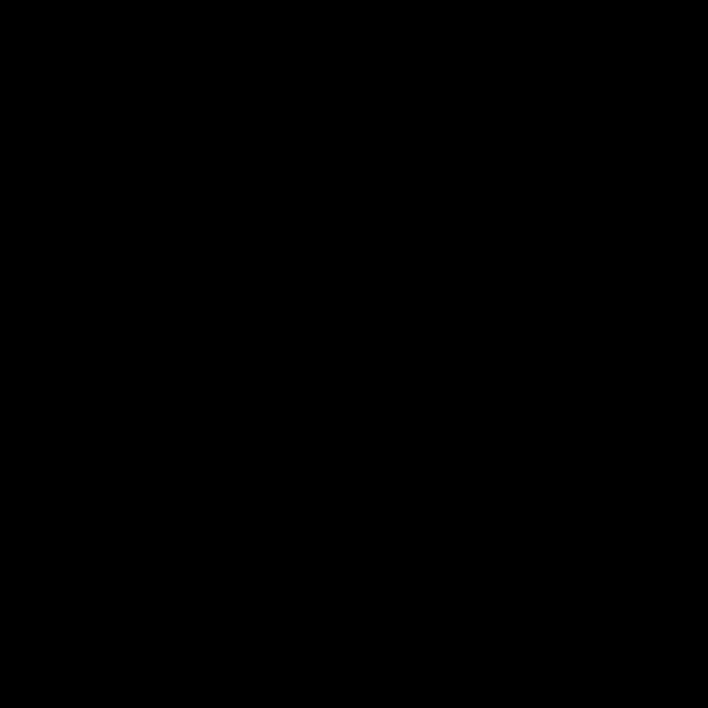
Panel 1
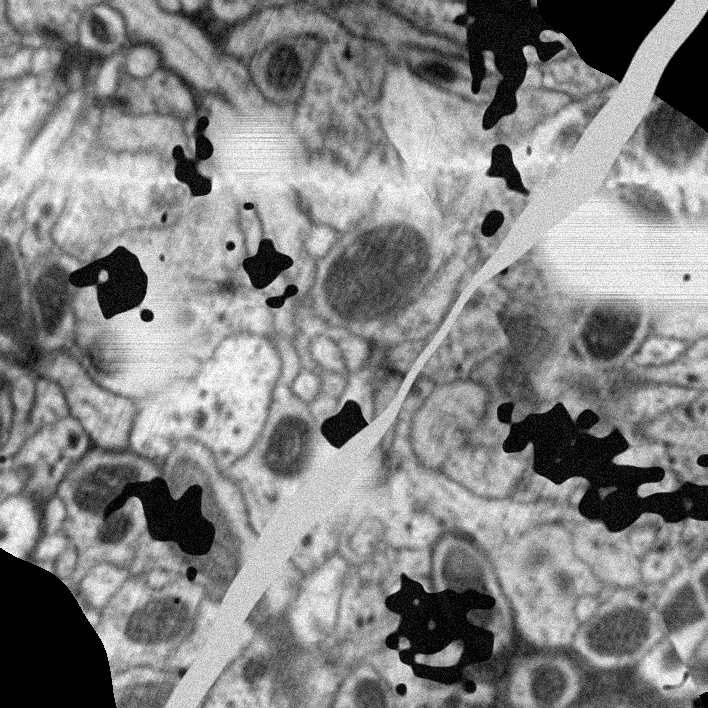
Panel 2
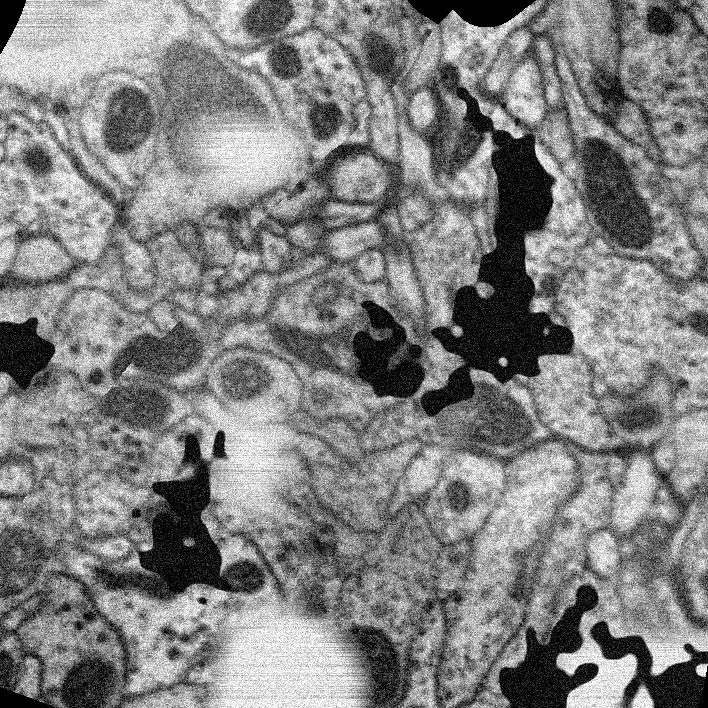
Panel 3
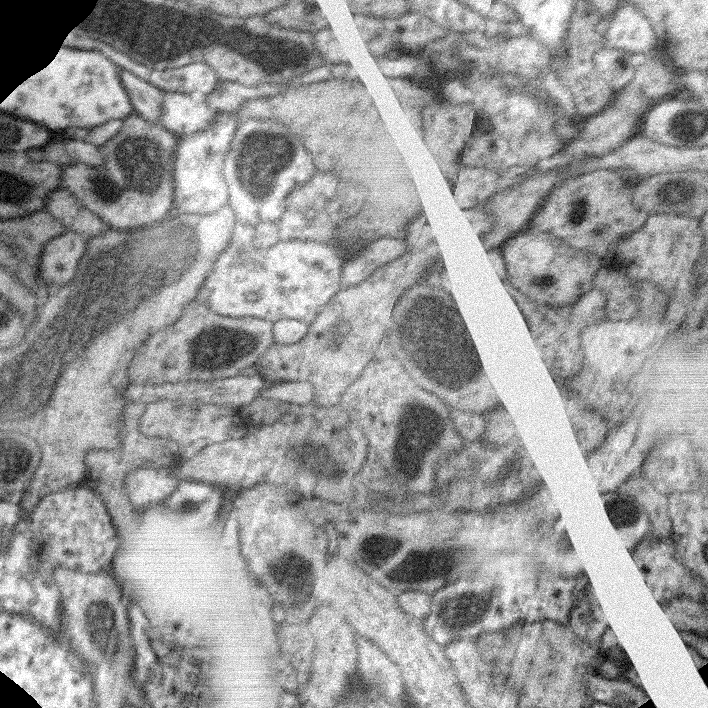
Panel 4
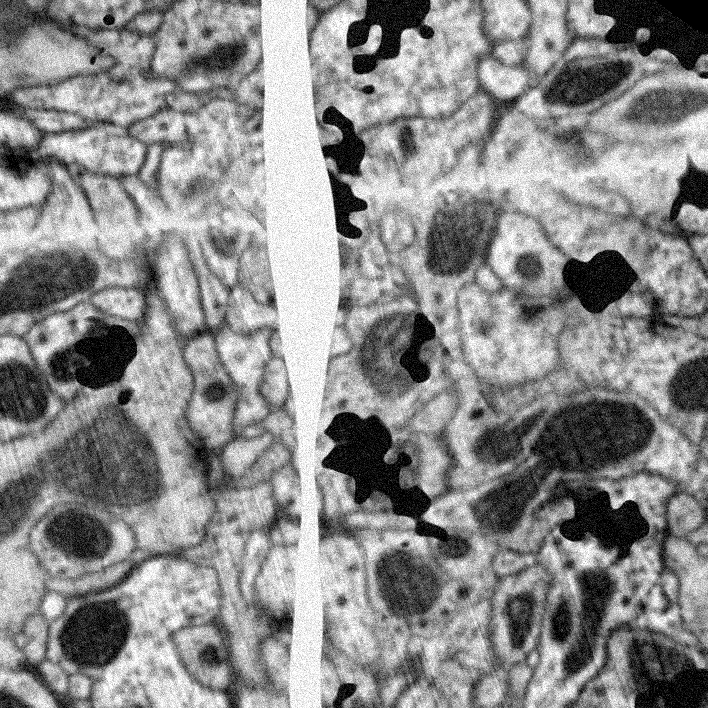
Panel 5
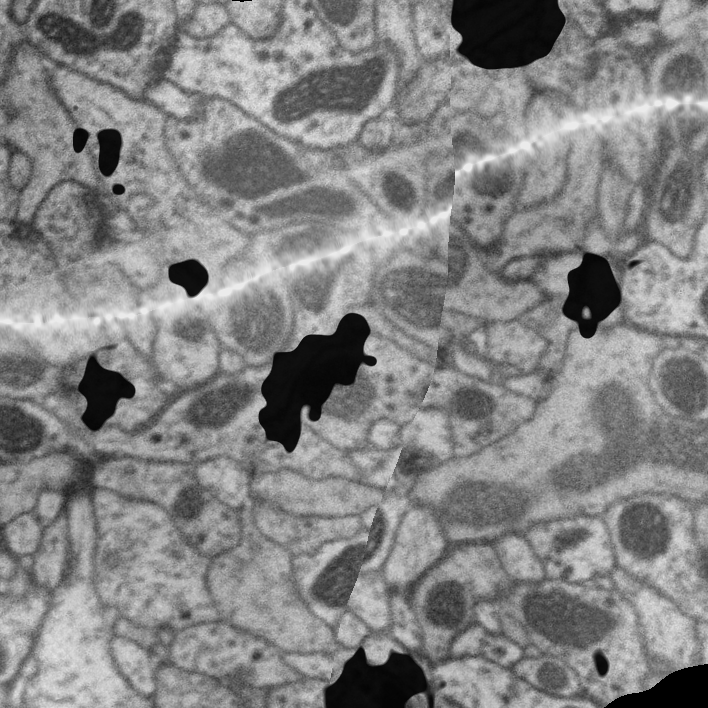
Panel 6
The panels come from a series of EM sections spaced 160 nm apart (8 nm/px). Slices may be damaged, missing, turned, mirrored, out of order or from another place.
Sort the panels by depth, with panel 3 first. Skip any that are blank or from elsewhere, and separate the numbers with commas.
3, 5, 6, 4, 2

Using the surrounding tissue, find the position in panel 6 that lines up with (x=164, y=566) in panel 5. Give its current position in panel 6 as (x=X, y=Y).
(x=643, y=309)

